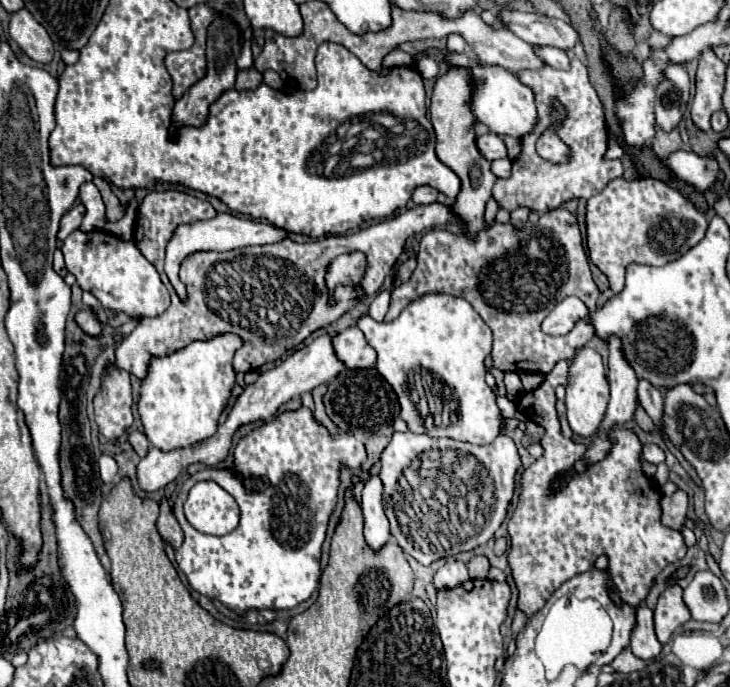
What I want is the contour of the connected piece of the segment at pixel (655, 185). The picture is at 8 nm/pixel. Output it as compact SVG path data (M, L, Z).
M640 177L633 180L617 178L611 181L601 193L589 199L587 203L587 247L591 261L607 275L611 291L621 293L625 287L625 269L633 263L663 267L671 261L677 261L693 245L697 245L707 231L707 217L677 189L669 187L665 181L653 177Z

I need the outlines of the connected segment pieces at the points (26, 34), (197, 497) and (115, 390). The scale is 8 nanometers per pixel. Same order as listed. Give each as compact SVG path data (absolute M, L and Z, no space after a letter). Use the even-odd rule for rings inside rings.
M21 9L11 15L9 33L33 61L51 63L55 53L53 41L45 27L39 21L35 21L35 17L27 9Z
M213 481L195 483L185 501L187 521L201 533L225 535L237 527L239 507L235 499Z
M117 369L105 373L95 397L95 421L99 425L99 433L107 439L121 437L133 425L131 407L131 375Z

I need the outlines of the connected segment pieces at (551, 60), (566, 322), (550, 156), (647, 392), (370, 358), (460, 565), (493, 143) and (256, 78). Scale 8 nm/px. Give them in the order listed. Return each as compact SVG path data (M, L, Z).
M537 47L537 53L541 53L541 57L545 57L545 63L561 69L561 71L569 71L569 57L565 51L555 49L555 47Z
M565 297L561 303L555 305L555 309L545 317L543 321L543 333L547 335L565 335L573 329L575 321L579 317L585 317L587 309L585 303L577 297Z
M545 131L537 141L537 153L549 163L566 163L569 160L569 147L559 141L553 131Z
M641 379L637 385L639 403L647 411L647 415L653 419L657 427L661 427L661 409L663 409L663 393L655 385L651 385L647 379Z
M349 327L343 333L335 335L333 341L333 351L337 359L351 369L367 369L375 365L375 349L365 341L363 333L359 327Z
M449 559L435 573L435 585L437 587L457 587L457 585L465 583L467 579L469 579L467 565L463 561L455 561L455 559Z
M495 133L489 135L481 135L477 137L477 147L483 153L483 157L487 161L495 161L495 159L505 159L507 157L507 147L503 143L503 139Z
M249 67L249 69L241 69L237 73L237 81L235 81L235 89L237 91L243 91L243 89L255 89L263 83L263 77L261 73L255 69L255 67Z

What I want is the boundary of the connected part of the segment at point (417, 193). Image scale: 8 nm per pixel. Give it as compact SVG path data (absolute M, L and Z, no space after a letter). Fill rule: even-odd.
M417 187L413 191L413 201L415 201L415 205L429 205L429 203L435 203L437 193L439 191L433 187Z

